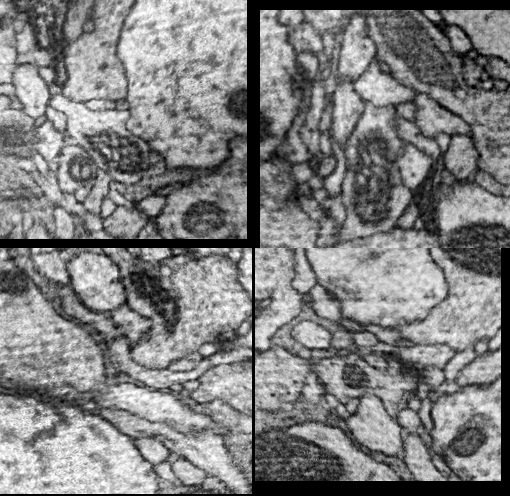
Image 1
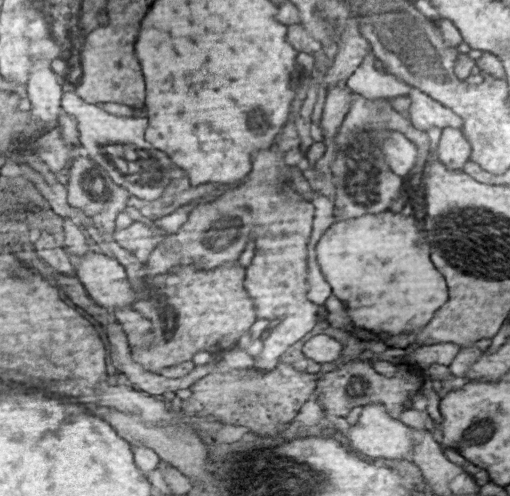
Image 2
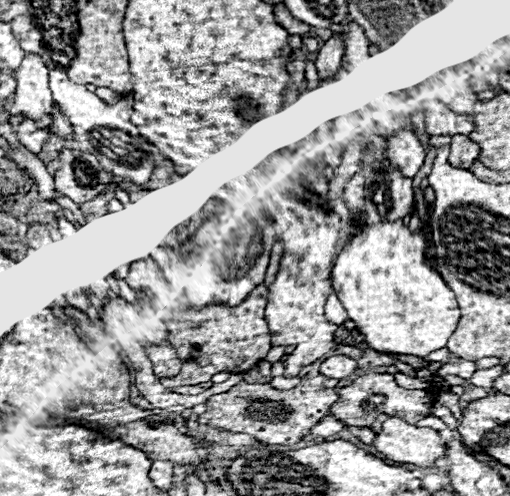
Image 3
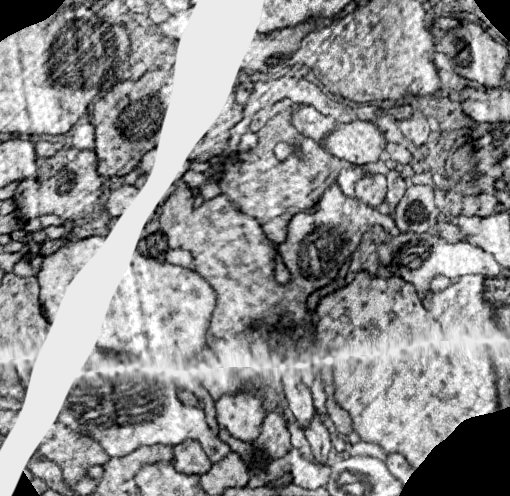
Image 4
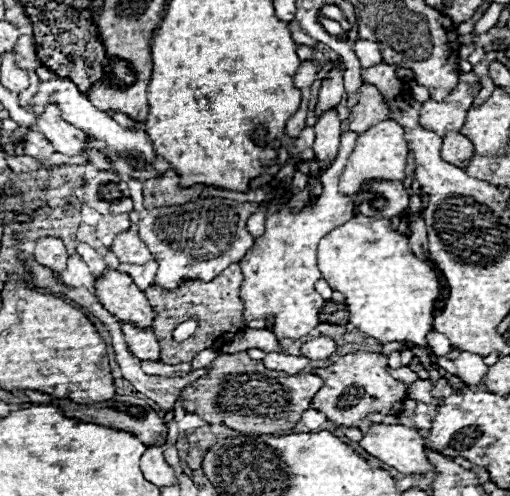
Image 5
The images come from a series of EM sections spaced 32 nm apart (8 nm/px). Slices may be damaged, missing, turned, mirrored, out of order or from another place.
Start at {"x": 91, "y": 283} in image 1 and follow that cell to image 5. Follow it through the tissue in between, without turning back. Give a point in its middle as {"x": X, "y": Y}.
{"x": 121, "y": 297}

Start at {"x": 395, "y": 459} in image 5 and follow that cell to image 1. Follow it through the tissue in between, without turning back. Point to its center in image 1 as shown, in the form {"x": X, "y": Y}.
{"x": 375, "y": 428}

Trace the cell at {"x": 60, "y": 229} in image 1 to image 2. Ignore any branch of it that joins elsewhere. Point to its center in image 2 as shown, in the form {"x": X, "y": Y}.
{"x": 75, "y": 241}

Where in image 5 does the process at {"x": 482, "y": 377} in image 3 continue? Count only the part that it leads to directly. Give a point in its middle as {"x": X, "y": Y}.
{"x": 471, "y": 368}

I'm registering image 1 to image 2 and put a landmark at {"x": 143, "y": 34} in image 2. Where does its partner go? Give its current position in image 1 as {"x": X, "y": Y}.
{"x": 127, "y": 33}

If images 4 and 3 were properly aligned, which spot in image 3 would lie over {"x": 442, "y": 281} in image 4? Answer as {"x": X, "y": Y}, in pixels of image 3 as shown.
{"x": 103, "y": 96}

